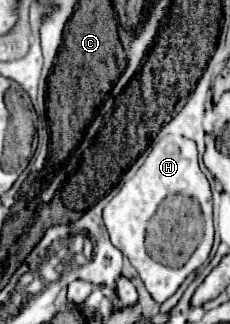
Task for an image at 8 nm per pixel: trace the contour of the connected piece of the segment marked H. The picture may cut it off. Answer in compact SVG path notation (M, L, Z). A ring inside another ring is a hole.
M165 135L153 143L145 163L137 169L137 173L129 181L125 181L125 185L119 189L119 193L105 205L103 221L109 231L111 243L131 261L131 265L137 269L141 281L145 283L145 287L153 295L153 299L157 303L163 303L177 291L177 287L185 281L185 277L189 273L193 273L199 265L203 265L207 261L211 245L213 245L211 209L213 209L212 192L209 189L207 177L199 169L195 141L181 137L181 135ZM175 193L181 193L181 195L187 195L187 197L193 197L195 201L199 201L201 213L205 219L205 235L203 235L203 243L197 245L197 251L193 251L193 255L189 255L189 259L185 259L185 263L181 267L161 267L161 263L153 263L153 259L149 259L149 253L145 251L145 243L143 243L145 227L149 225L153 211L157 211L157 203L161 203L165 197L175 195Z

